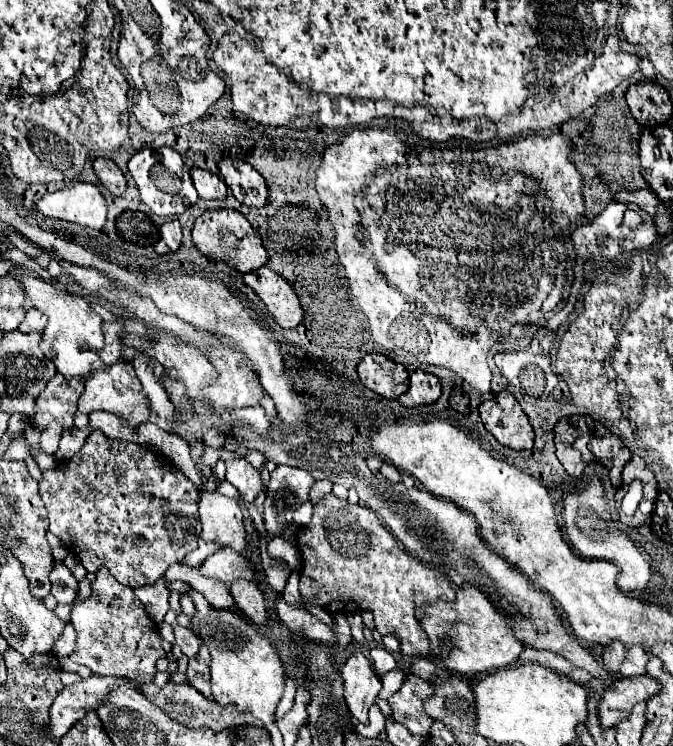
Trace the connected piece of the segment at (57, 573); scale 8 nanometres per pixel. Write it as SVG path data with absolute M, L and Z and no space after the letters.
M54 562L52 564L50 582L52 582L52 594L58 602L66 602L66 604L74 602L74 598L78 594L78 580L64 566L64 562Z

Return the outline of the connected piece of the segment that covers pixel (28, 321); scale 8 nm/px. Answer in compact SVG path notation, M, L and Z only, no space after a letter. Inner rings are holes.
M30 308L30 310L26 312L24 322L18 326L18 330L20 330L20 332L42 332L44 326L46 326L46 316L44 316L40 310Z

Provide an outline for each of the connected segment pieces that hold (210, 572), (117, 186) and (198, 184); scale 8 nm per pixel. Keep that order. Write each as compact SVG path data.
M220 548L212 556L208 556L206 562L200 566L200 574L206 578L216 578L224 584L230 584L236 578L244 578L244 580L254 578L248 560L244 560L240 554L236 554L230 548Z
M96 158L92 166L94 166L94 174L98 176L98 180L104 184L104 188L110 194L120 196L126 190L126 178L122 176L120 168L110 158Z
M192 168L190 170L194 188L198 190L198 196L202 200L216 200L216 198L226 198L226 184L222 178L218 178L212 172L200 170L200 168Z

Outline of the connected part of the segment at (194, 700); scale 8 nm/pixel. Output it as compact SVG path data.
M136 682L136 686L140 686L140 690L146 694L146 698L150 702L154 702L158 708L162 708L170 718L176 718L178 722L182 722L184 726L190 728L212 728L212 730L226 730L232 726L262 726L260 720L256 720L250 714L242 714L238 710L234 710L234 706L220 706L214 700L206 700L196 688L192 688L190 684L164 684L164 686L154 686L152 682L148 684L140 684Z

